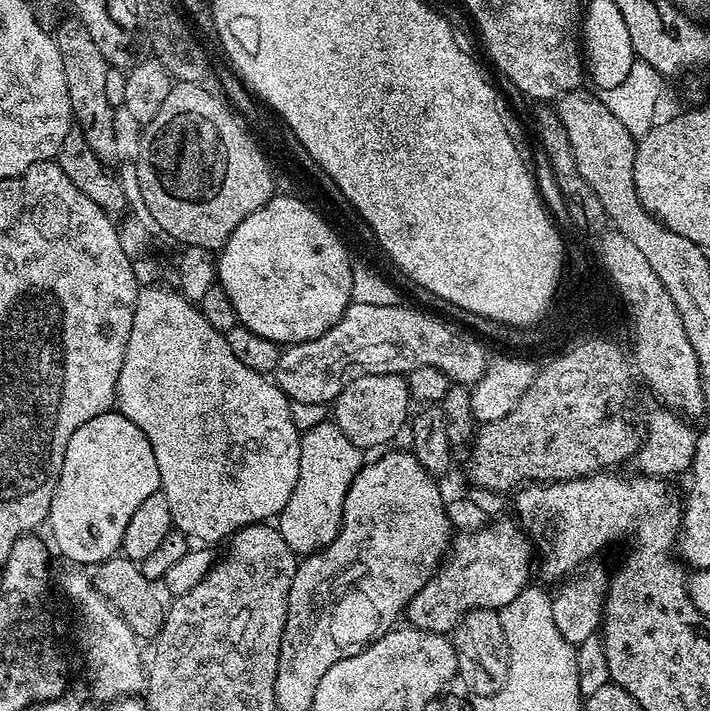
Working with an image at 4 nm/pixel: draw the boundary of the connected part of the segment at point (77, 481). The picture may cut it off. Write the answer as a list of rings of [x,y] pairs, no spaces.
[[[115,410],[111,412],[103,412],[98,414],[98,418],[90,418],[90,422],[86,422],[82,426],[78,426],[78,430],[74,430],[74,434],[70,434],[70,442],[66,442],[66,454],[64,455],[64,461],[62,462],[62,470],[60,471],[60,481],[58,486],[54,490],[54,498],[50,502],[50,510],[48,511],[48,519],[46,521],[47,527],[52,527],[52,540],[51,543],[54,545],[56,543],[56,548],[65,556],[68,560],[73,560],[73,565],[76,566],[86,566],[84,564],[89,564],[89,566],[95,566],[100,564],[104,560],[109,560],[111,556],[117,555],[120,552],[120,543],[122,542],[122,534],[126,534],[126,526],[130,522],[130,517],[134,514],[134,510],[138,510],[138,506],[142,506],[142,502],[146,502],[146,498],[150,498],[150,494],[160,491],[160,475],[158,474],[158,462],[154,462],[154,450],[150,450],[150,442],[146,442],[146,434],[142,434],[142,430],[138,430],[138,426],[134,426],[134,422],[130,422],[130,418],[126,418],[121,412]]]

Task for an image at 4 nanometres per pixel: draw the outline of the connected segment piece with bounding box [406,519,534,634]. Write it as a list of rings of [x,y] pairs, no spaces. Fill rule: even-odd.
[[[500,520],[497,524],[488,522],[473,532],[461,531],[453,539],[436,573],[422,590],[418,590],[418,594],[414,594],[414,598],[410,598],[406,620],[408,616],[407,623],[411,627],[427,632],[451,633],[464,613],[475,608],[505,608],[518,598],[522,589],[529,587],[528,567],[534,564],[534,548],[521,525],[512,520]]]

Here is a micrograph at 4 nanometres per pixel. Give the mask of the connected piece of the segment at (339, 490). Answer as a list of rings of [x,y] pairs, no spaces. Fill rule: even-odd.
[[[328,420],[309,428],[300,437],[299,478],[276,520],[289,549],[298,556],[311,555],[337,537],[346,490],[364,464],[363,451],[354,447],[337,425]]]

